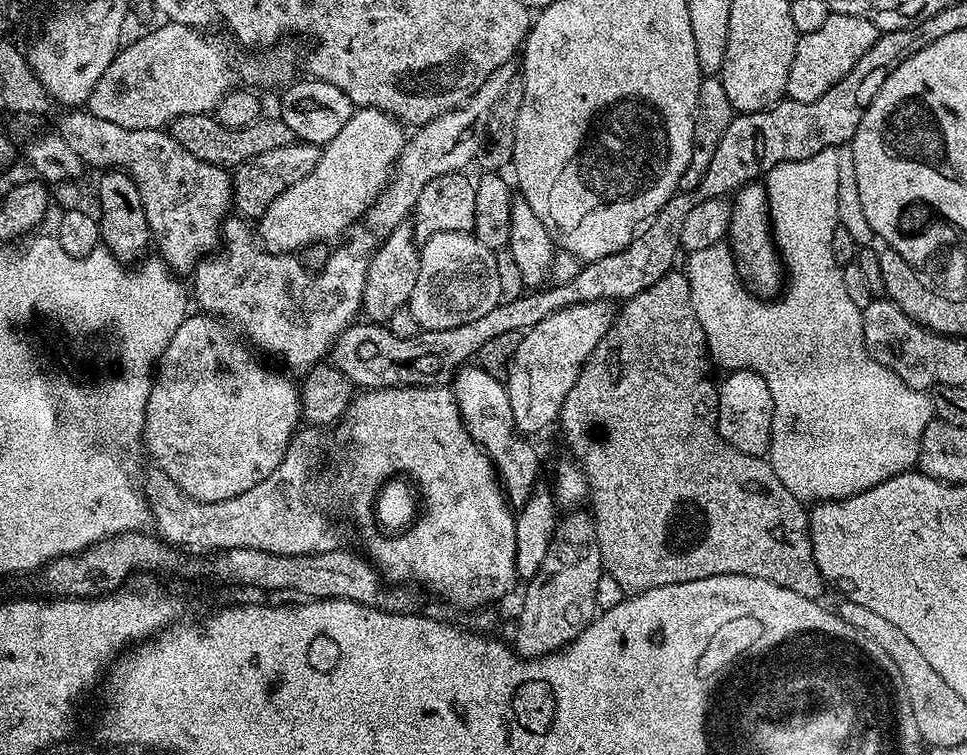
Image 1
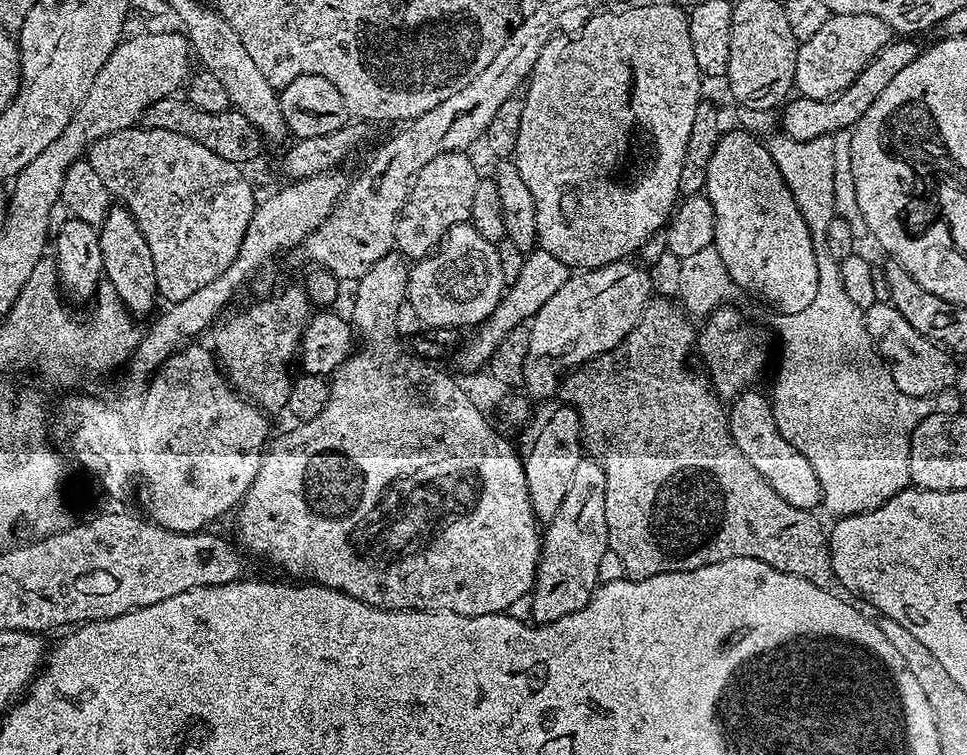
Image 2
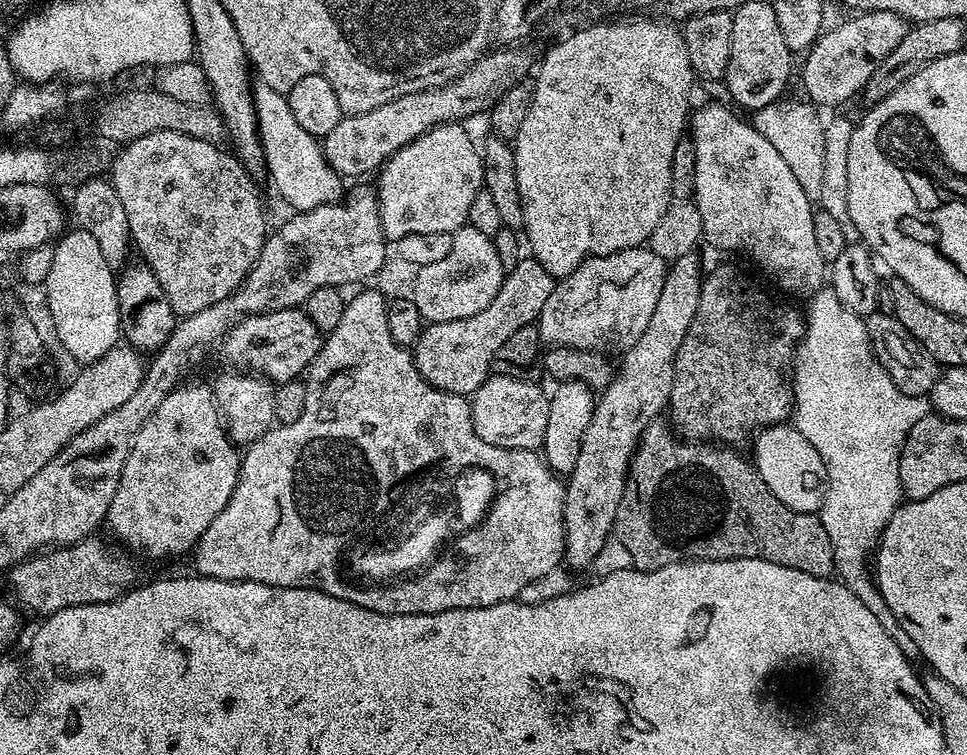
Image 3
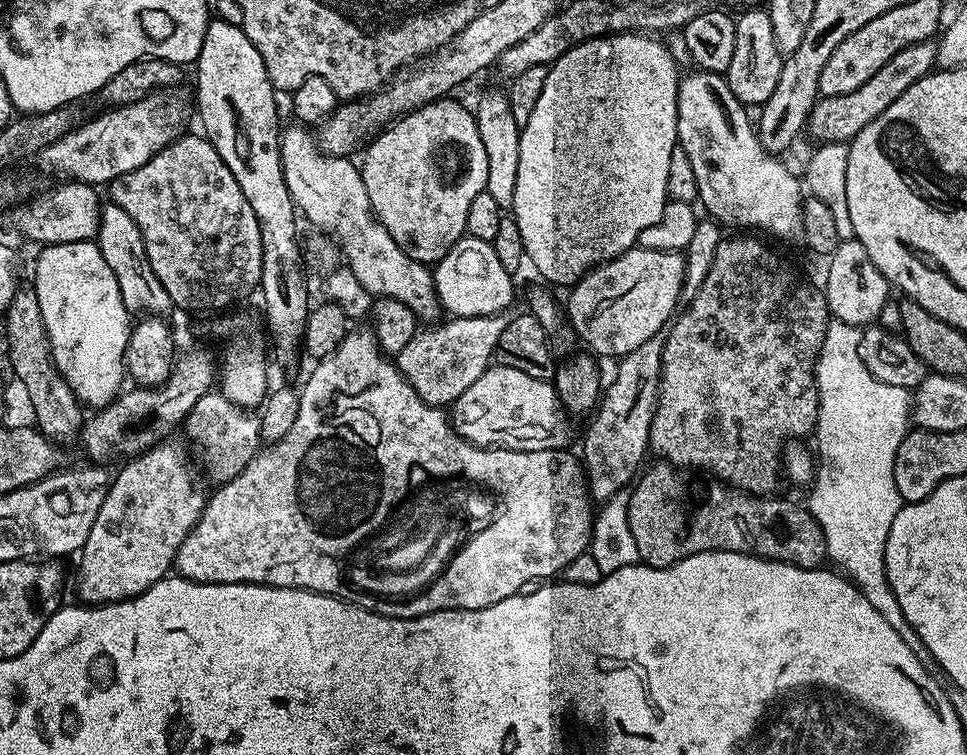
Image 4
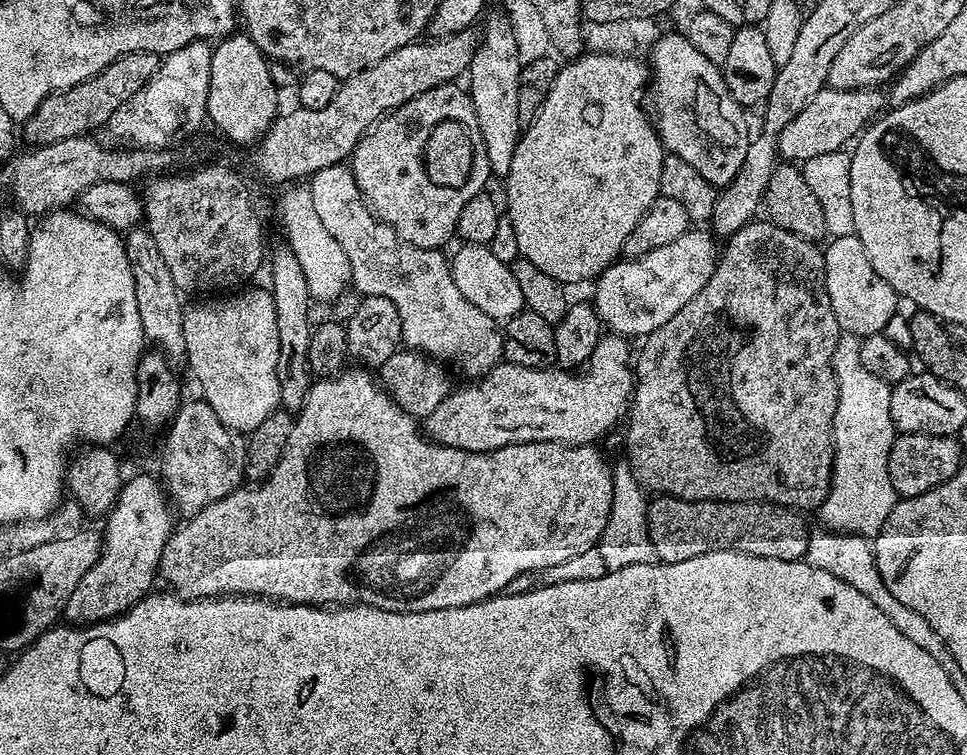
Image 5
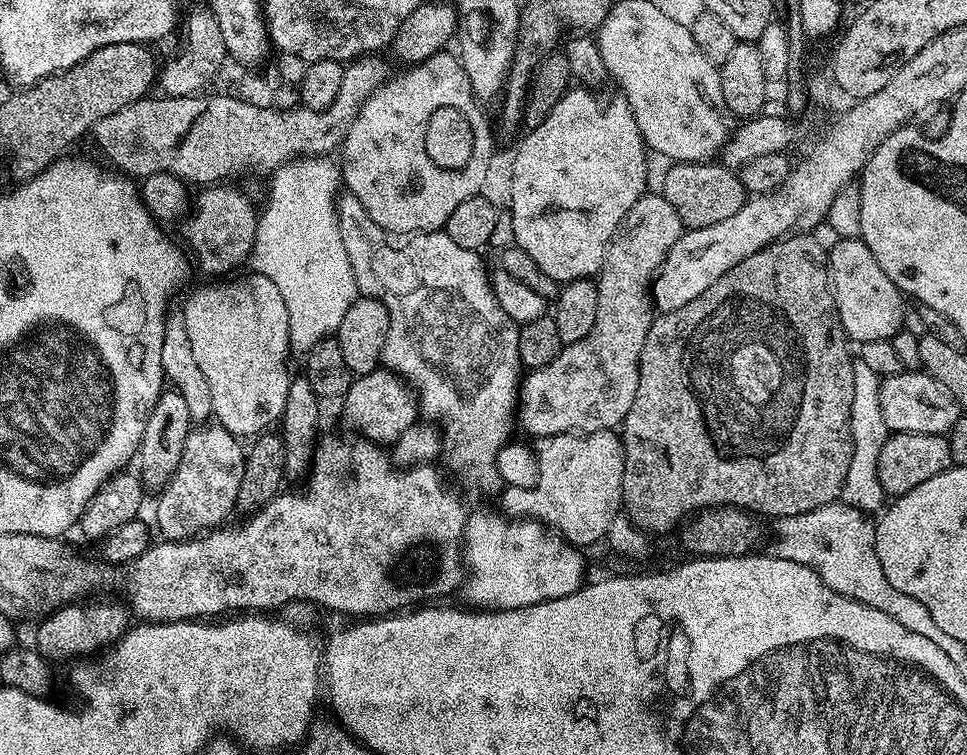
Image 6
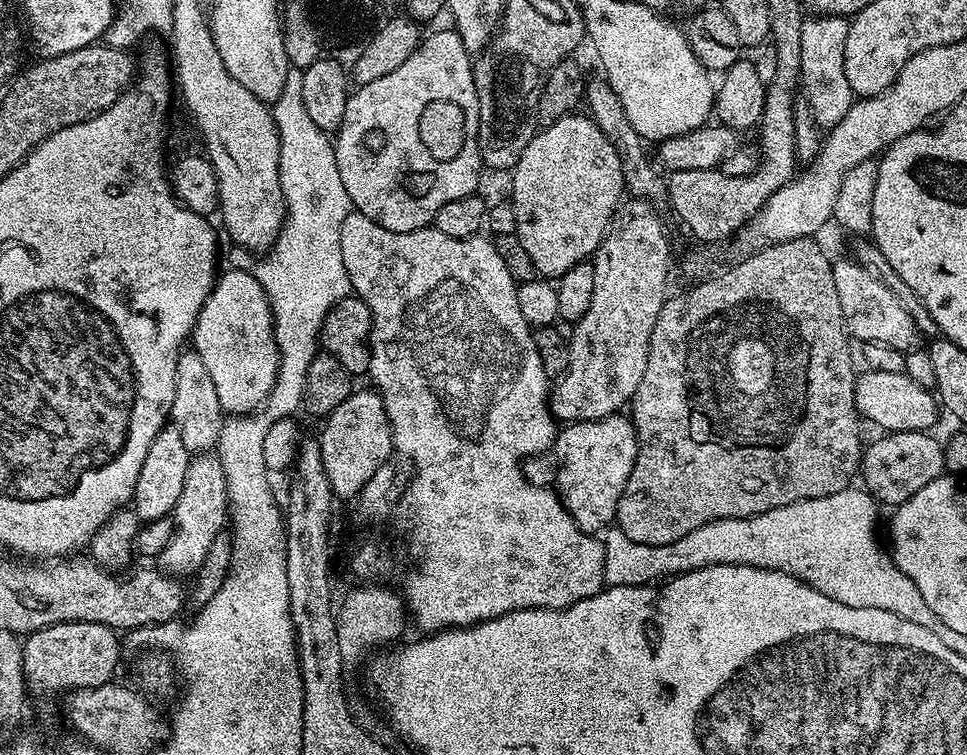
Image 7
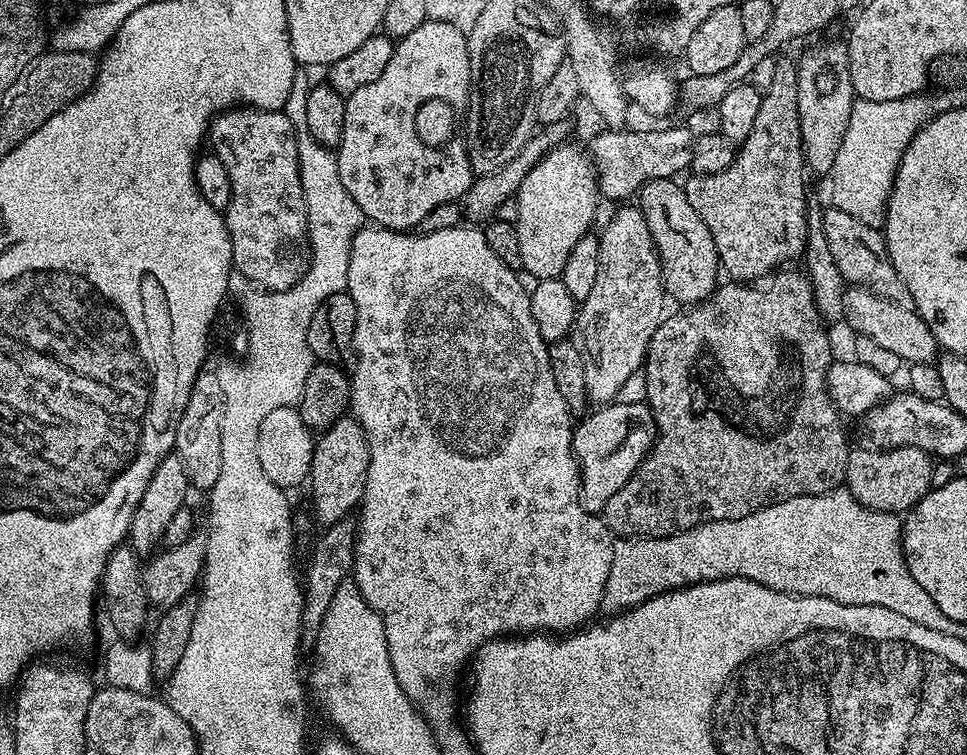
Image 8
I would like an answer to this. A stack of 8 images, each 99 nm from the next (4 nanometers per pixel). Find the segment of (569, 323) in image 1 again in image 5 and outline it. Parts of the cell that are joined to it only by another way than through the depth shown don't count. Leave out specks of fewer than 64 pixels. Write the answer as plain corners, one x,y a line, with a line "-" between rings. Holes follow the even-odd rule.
711,231
684,232
674,242
658,246
658,250
644,252
641,256
617,259
595,281
594,307
601,325
609,333
633,338
646,338
658,326
670,322
686,302
694,298
710,282
718,263
718,244

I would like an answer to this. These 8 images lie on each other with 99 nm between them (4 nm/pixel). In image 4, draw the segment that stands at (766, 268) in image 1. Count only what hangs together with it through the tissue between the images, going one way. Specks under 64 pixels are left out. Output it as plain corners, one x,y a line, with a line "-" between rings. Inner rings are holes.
692,70
680,81
678,90
678,147
686,150
690,166
694,166
694,178
698,182
698,200
704,203
709,217
721,226
729,224
732,230
756,230
761,228
772,236
792,240
804,230
804,200
800,196
802,184
783,164
783,159
767,152
760,144
754,120
748,117
749,109
740,103
730,90
727,79
719,72

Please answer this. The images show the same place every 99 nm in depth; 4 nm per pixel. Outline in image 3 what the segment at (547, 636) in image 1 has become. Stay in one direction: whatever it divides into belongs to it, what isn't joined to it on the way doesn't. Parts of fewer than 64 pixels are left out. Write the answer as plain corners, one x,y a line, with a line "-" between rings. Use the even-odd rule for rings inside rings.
696,252
682,254
682,258
668,264
668,273
664,279
662,294
654,306
654,315
646,325
646,330
642,330
642,338
638,338
638,342
634,342
634,346
630,346
619,357
620,368
618,364
611,383
599,393
590,426
586,426
586,434
582,434
582,450
578,450
578,462
574,462
574,470
567,473
564,490
564,560
572,568
591,569
595,556
613,535
632,456
635,455
645,430
657,423
659,416
656,415
663,408
665,411
669,407
668,399
674,386
674,362
678,358
678,346
682,346
682,338
686,338
686,330
690,330
690,322
694,322
694,314
698,314
698,302
702,302
706,268
700,265
698,257

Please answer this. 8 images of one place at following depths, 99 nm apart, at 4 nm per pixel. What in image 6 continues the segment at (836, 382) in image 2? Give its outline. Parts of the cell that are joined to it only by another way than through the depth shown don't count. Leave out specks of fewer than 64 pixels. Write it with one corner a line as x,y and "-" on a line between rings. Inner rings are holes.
859,359
855,361
854,402
850,402
852,453
850,470
846,470
846,482
840,491
840,500
865,514
879,513
886,500
884,487
878,480
878,454
882,454
882,446
888,440
890,433
886,426
886,418
882,418
880,381
881,377
876,376
874,370
866,366
866,362

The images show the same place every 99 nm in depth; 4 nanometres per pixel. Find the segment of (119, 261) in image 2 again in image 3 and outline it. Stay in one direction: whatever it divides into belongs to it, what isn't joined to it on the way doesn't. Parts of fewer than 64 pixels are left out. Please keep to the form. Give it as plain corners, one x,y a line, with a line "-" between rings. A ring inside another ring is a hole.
143,262
125,263
116,277
116,297
118,298
118,318
123,339
141,354
154,354
170,338
178,319
175,310
166,298
166,290
158,286
154,270

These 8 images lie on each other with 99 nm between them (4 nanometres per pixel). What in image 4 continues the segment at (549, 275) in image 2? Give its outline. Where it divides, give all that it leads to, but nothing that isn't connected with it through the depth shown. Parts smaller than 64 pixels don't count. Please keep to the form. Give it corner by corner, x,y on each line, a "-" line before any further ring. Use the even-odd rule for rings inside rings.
504,314
494,316
458,316
445,319
445,321
445,324
436,322
431,326
421,327
414,334
414,338
410,338
410,342
406,342
406,346
402,346
402,350
394,357
396,367
414,386
418,396
424,402
432,404
436,408
451,406
472,383
478,382
478,378
482,378
482,374
493,363
496,347
498,346
498,338
502,338
502,330
506,330
509,317

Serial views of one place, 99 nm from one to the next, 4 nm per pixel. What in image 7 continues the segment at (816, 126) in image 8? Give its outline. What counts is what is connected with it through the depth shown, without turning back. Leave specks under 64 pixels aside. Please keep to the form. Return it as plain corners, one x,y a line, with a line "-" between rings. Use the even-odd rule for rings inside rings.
813,15
805,19
802,26
802,66
800,67
800,85
802,99
809,104
813,118
821,129
836,127
854,102
854,93
846,79
844,47
849,21
842,16

